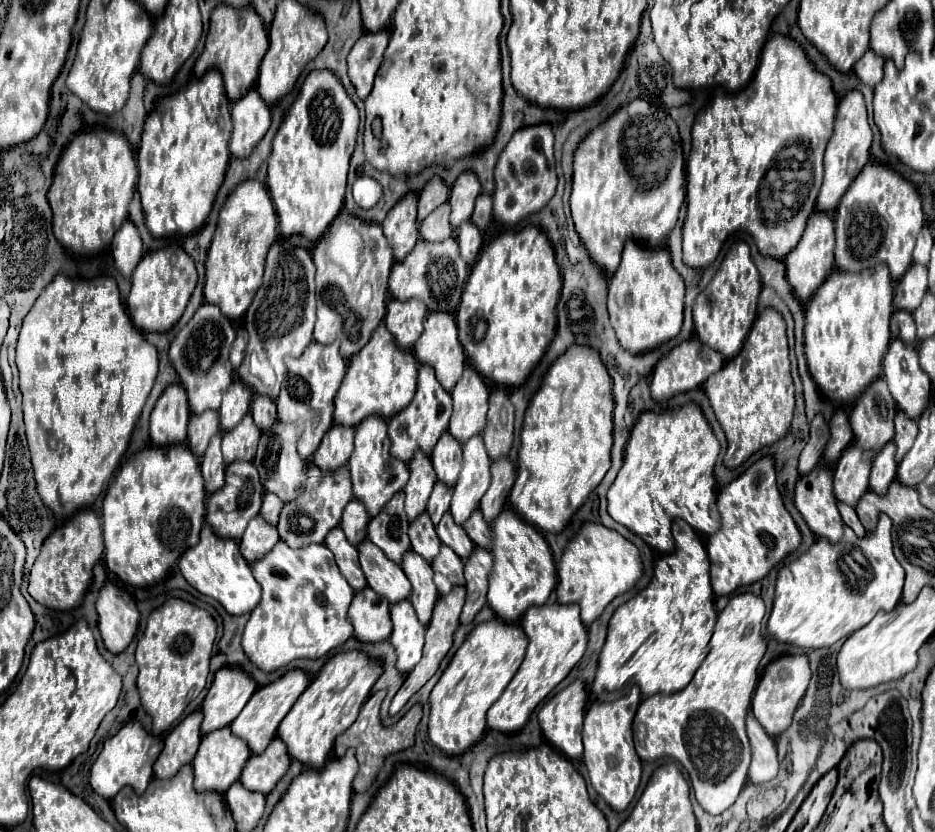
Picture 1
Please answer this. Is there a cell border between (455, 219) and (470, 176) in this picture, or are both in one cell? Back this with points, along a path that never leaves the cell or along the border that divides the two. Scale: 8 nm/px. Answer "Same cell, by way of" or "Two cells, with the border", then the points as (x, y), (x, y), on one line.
Same cell, by way of (460, 198)

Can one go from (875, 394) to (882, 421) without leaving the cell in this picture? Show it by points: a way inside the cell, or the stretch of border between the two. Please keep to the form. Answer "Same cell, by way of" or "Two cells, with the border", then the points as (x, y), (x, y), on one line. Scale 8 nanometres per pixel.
Same cell, by way of (882, 408)

